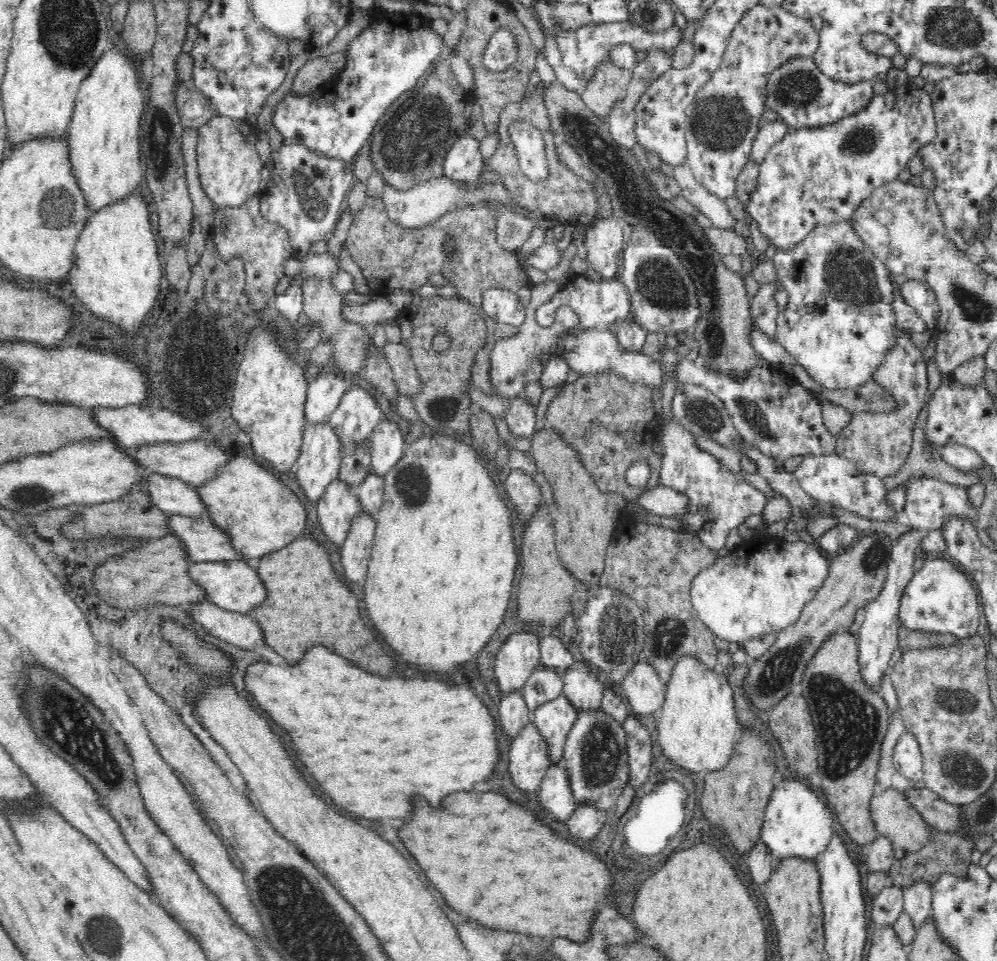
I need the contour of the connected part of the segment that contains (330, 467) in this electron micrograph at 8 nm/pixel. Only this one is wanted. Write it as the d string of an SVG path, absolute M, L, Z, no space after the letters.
M329 423L321 425L305 425L303 432L303 443L300 448L300 456L295 462L294 472L296 480L302 488L302 494L306 496L308 502L318 502L326 487L334 480L338 479L342 454L340 454L340 439L332 431Z

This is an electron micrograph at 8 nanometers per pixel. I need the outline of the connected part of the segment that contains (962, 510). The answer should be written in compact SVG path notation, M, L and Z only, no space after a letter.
M911 474L904 482L902 482L902 489L904 489L904 510L903 517L907 524L914 528L927 533L929 530L939 530L942 528L942 522L950 516L955 514L959 518L976 523L977 509L970 505L970 499L966 495L966 484L950 484L943 480L936 478L928 478Z

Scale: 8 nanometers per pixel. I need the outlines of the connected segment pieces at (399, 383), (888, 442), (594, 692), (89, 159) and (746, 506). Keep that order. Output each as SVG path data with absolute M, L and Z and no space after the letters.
M386 343L384 347L385 359L391 371L394 373L395 385L398 394L406 394L414 398L422 388L422 380L408 347L404 344Z
M897 328L895 347L887 352L883 365L876 369L873 379L887 388L897 401L895 411L885 413L852 413L850 424L837 434L836 454L851 460L860 472L880 478L894 476L906 462L913 443L913 428L922 406L929 400L928 363L922 357L922 351L916 347L903 329Z
M575 662L562 676L562 682L562 695L568 699L568 703L572 704L578 714L582 711L601 710L604 685L590 666L586 666L584 662Z
M111 46L79 86L65 138L72 175L76 177L76 184L91 214L120 203L142 187L144 172L138 144L145 96L140 87L139 74L132 60L120 49Z
M674 418L663 428L659 441L665 455L660 468L659 484L688 499L686 510L682 514L671 516L676 517L676 522L682 524L684 530L676 533L684 537L696 537L704 546L717 551L725 546L727 535L732 528L744 524L751 515L762 514L767 497L762 491L748 484L740 473L733 473L716 457L698 449L693 435Z

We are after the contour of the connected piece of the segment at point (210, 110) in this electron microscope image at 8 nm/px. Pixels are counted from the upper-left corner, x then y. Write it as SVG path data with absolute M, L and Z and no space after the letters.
M180 81L174 84L175 106L180 116L183 127L198 129L212 118L221 116L218 111L212 107L210 98L200 94L198 90L192 90L182 86Z

